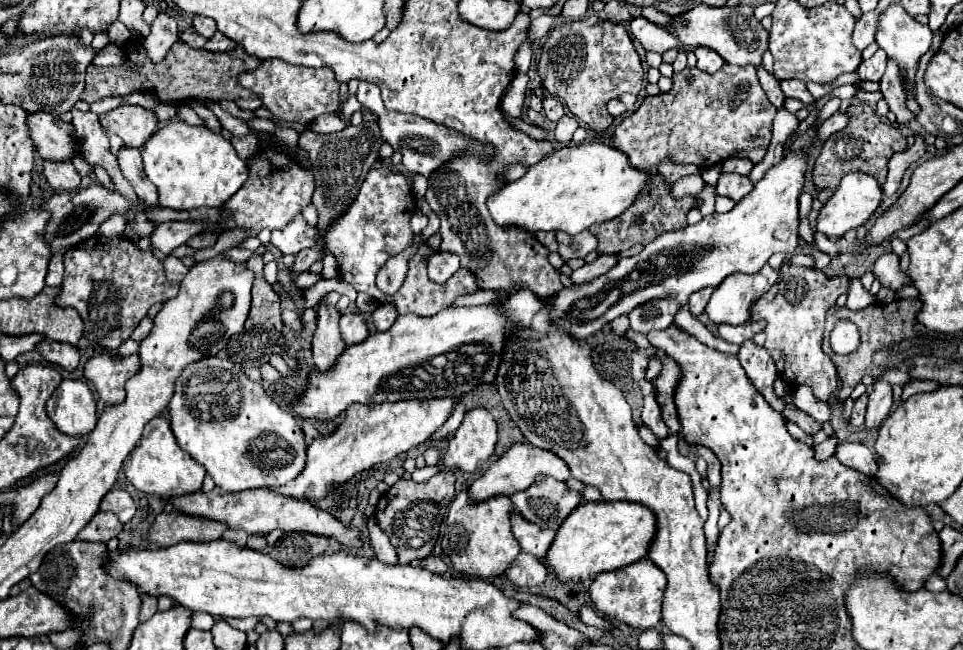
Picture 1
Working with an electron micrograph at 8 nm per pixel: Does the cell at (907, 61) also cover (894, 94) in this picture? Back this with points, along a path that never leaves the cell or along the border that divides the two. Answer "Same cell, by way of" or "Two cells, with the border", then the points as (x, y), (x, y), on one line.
Two cells, with the border (888, 57), (893, 58), (899, 65), (902, 72), (902, 83), (904, 84), (908, 99)

